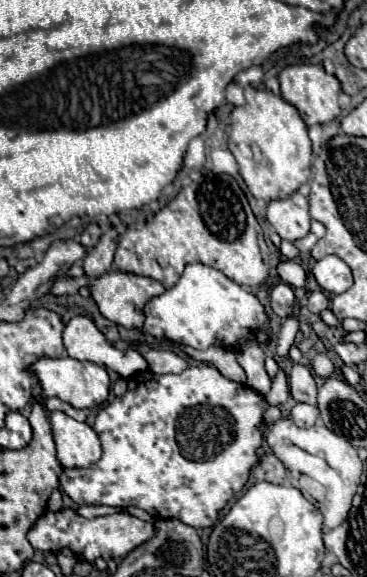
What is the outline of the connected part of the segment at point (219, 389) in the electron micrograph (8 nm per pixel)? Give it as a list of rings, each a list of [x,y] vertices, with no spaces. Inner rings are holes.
[[[211,364],[191,366],[181,374],[151,374],[149,380],[145,380],[145,372],[139,372],[129,380],[127,394],[103,406],[95,418],[93,428],[103,446],[101,460],[89,468],[63,470],[61,488],[75,504],[137,506],[153,518],[177,518],[193,528],[209,528],[225,504],[243,490],[251,466],[259,460],[257,448],[263,442],[265,428],[261,424],[267,408],[265,398],[249,386],[225,378]]]

